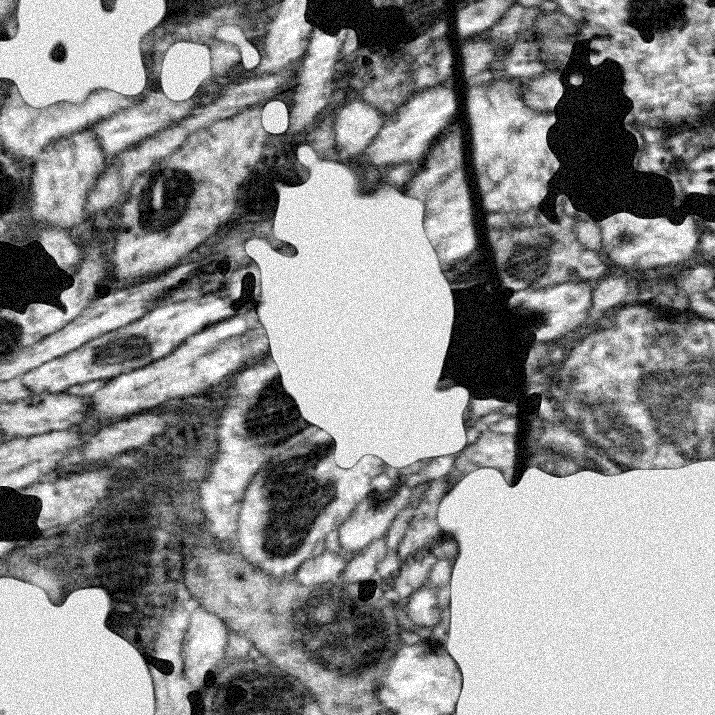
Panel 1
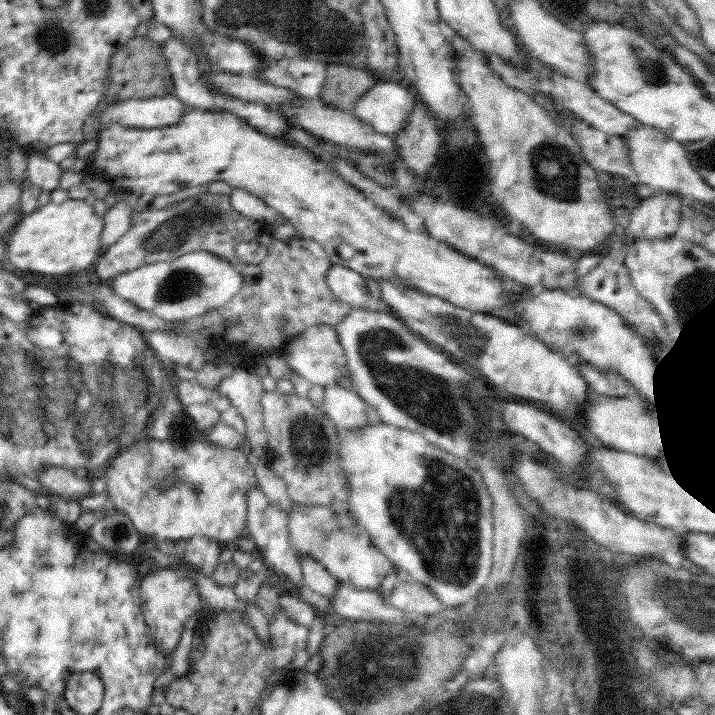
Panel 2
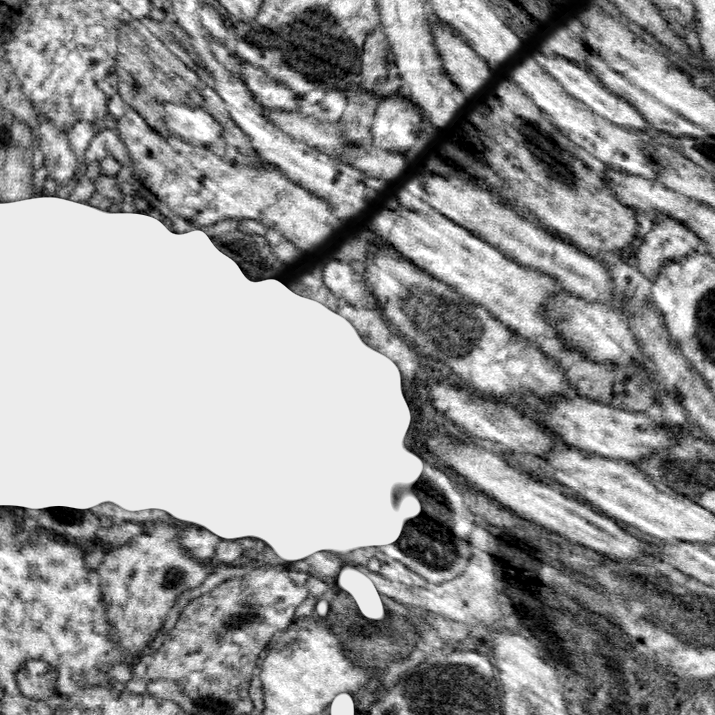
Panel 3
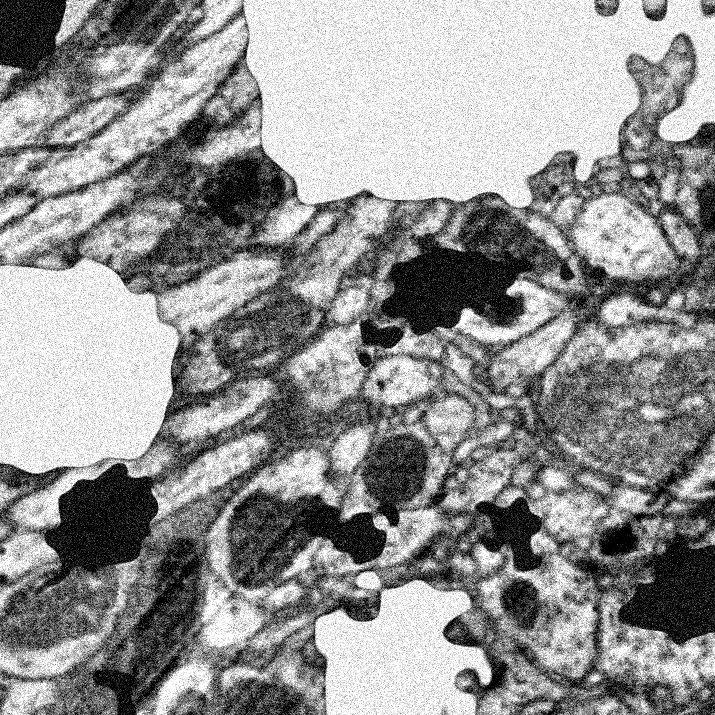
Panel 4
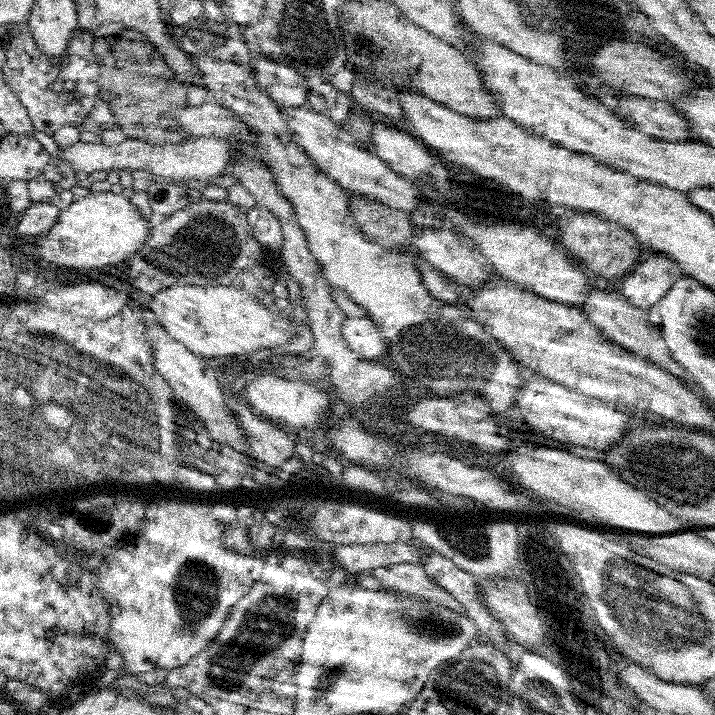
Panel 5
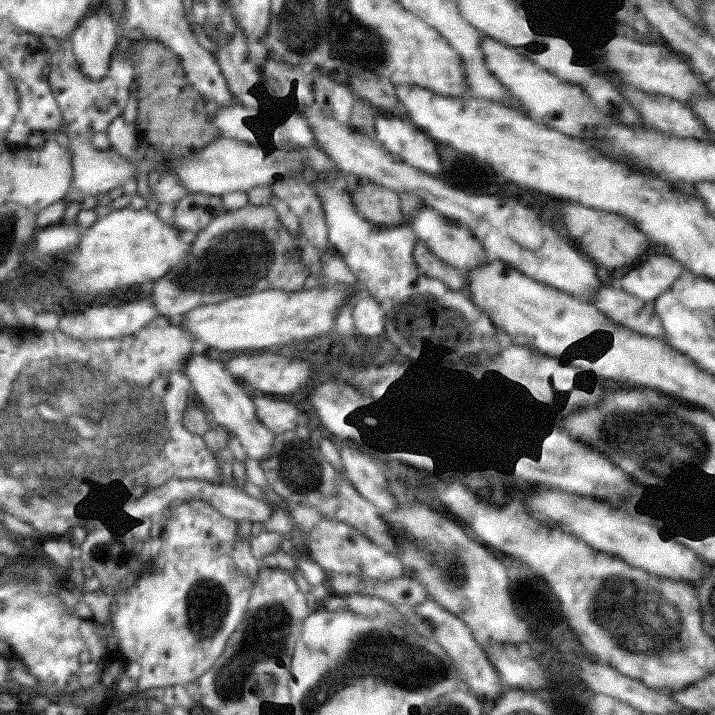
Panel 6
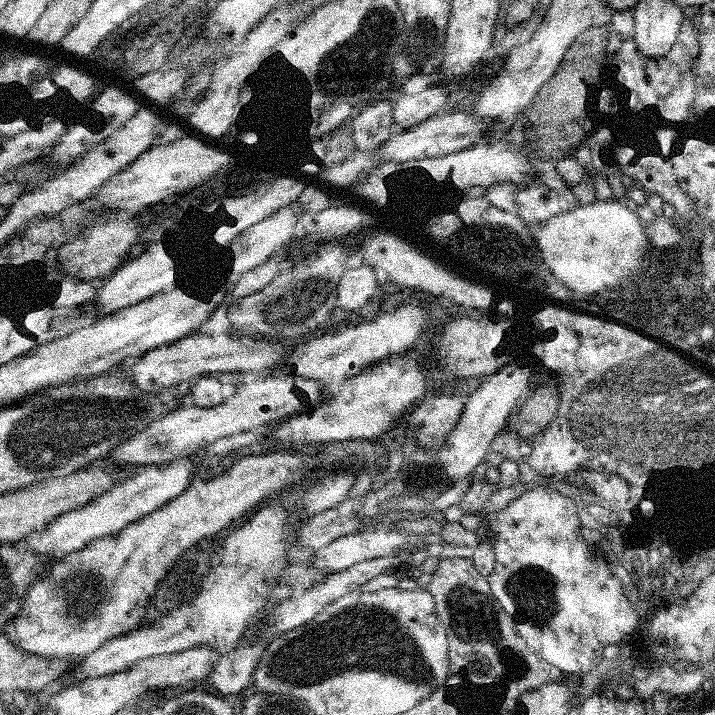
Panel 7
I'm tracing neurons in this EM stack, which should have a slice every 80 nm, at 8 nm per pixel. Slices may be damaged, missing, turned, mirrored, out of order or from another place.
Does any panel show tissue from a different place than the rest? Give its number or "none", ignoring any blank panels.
none

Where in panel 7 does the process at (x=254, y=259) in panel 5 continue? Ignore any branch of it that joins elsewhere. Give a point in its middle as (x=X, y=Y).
(x=473, y=254)

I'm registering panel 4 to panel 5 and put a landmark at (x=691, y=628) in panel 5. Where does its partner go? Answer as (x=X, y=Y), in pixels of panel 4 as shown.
(x=31, y=623)

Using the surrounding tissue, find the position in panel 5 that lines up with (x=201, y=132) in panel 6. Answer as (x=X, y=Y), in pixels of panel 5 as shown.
(x=180, y=129)

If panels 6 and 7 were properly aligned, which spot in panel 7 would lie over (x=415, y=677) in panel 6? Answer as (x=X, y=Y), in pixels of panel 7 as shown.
(x=311, y=665)

